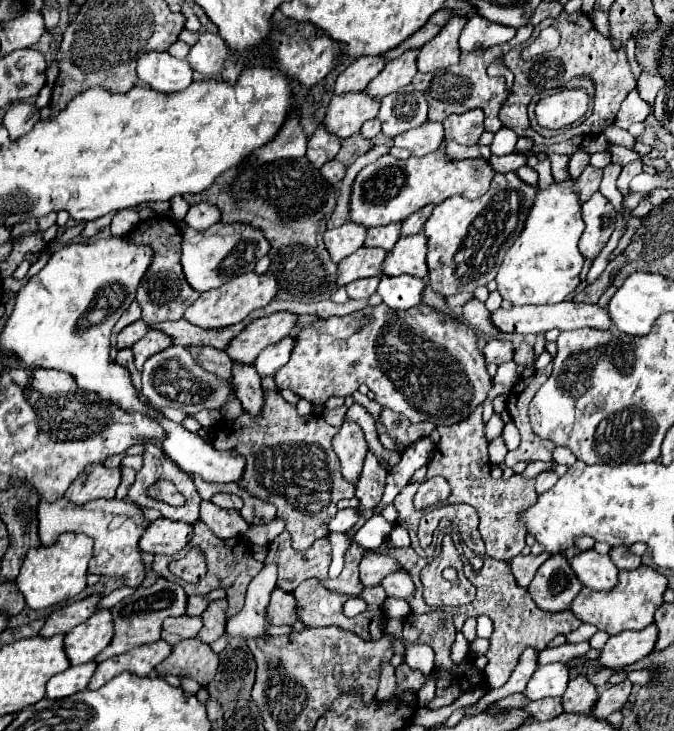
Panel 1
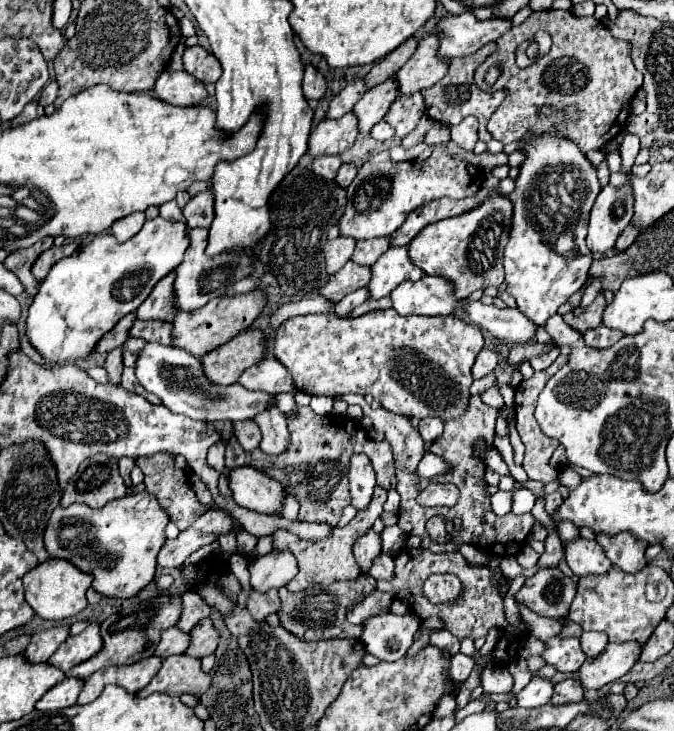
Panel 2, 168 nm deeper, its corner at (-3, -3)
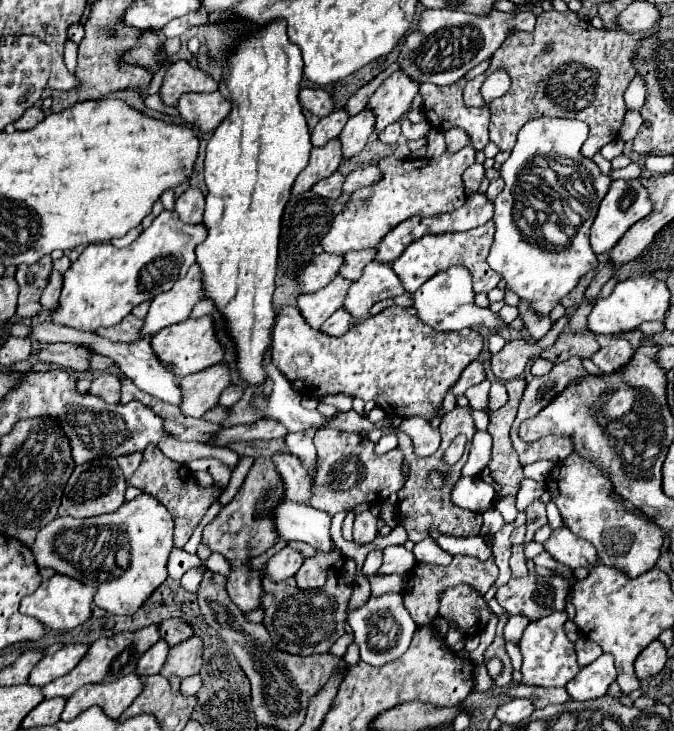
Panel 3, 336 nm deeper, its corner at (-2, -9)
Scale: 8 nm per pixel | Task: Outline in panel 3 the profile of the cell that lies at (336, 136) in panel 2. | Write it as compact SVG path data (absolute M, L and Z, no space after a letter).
M339 138L329 140L321 148L313 148L307 168L297 176L297 180L293 184L293 194L299 196L299 194L311 190L311 186L315 182L331 176L339 168L341 162L343 162L343 152L341 152Z

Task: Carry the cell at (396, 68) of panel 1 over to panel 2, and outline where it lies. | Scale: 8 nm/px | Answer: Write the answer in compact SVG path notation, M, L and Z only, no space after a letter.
M392 78L386 80L384 84L378 84L378 86L370 88L358 100L358 104L352 110L356 114L356 118L358 118L358 130L368 134L372 130L372 126L378 124L386 116L390 104L396 98L398 98L398 86L396 86L396 82Z

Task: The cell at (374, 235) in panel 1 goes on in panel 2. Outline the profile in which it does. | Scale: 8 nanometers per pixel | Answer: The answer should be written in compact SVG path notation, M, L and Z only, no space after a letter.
M372 238L366 242L356 242L352 262L360 266L372 266L388 250L388 238Z

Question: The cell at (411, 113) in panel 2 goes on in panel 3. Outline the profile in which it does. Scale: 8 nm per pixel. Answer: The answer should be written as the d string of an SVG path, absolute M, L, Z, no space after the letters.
M409 118L401 120L401 134L405 140L419 140L419 138L427 136L429 130L431 130L431 124L427 124L427 122L413 124Z

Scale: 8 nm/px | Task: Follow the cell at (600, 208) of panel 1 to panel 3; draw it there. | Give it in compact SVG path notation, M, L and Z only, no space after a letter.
M613 180L611 188L607 192L607 196L603 198L597 218L591 226L591 248L595 254L605 254L609 252L619 240L621 236L641 218L645 218L651 212L651 200L647 196L647 190L637 182L637 180Z

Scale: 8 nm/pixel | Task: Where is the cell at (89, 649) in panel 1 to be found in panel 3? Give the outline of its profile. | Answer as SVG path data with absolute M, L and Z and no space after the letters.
M69 644L69 646L63 646L57 654L45 656L33 668L33 672L29 676L29 684L45 686L45 684L49 684L55 678L65 676L71 668L75 668L83 660L87 648L89 648L87 644Z

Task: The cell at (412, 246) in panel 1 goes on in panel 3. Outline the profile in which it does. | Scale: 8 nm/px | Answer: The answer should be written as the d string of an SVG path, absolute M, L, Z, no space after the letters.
M371 262L365 266L363 276L349 288L343 306L355 318L355 322L361 322L369 316L369 308L375 302L383 298L395 298L403 292L405 288L399 276L393 272L391 264Z

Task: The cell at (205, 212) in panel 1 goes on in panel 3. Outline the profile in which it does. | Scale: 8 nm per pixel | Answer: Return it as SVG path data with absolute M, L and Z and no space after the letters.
M189 188L175 202L175 210L185 224L201 224L203 222L203 208L205 208L205 196L201 194L199 188Z

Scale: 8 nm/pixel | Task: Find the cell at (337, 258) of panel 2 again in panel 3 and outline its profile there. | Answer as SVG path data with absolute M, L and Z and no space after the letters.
M321 252L299 274L299 280L297 280L299 292L305 294L305 292L317 292L317 290L325 288L339 274L341 264L343 264L343 256L333 256L329 252Z

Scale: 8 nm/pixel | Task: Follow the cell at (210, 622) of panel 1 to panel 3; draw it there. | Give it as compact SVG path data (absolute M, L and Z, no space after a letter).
M193 634L191 640L185 640L171 648L167 664L163 666L161 674L167 676L173 688L179 688L179 682L191 674L197 674L203 664L203 638Z

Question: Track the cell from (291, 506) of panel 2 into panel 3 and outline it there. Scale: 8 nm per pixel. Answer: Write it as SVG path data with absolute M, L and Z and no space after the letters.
M313 430L305 432L291 432L285 436L287 448L301 458L301 464L309 476L315 474L315 462L317 462L317 450L313 446Z

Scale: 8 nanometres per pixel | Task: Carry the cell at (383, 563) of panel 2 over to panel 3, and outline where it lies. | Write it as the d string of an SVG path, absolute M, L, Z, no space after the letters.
M373 550L367 554L365 558L365 564L363 564L363 574L365 576L371 576L371 574L377 574L377 570L381 568L381 550Z

